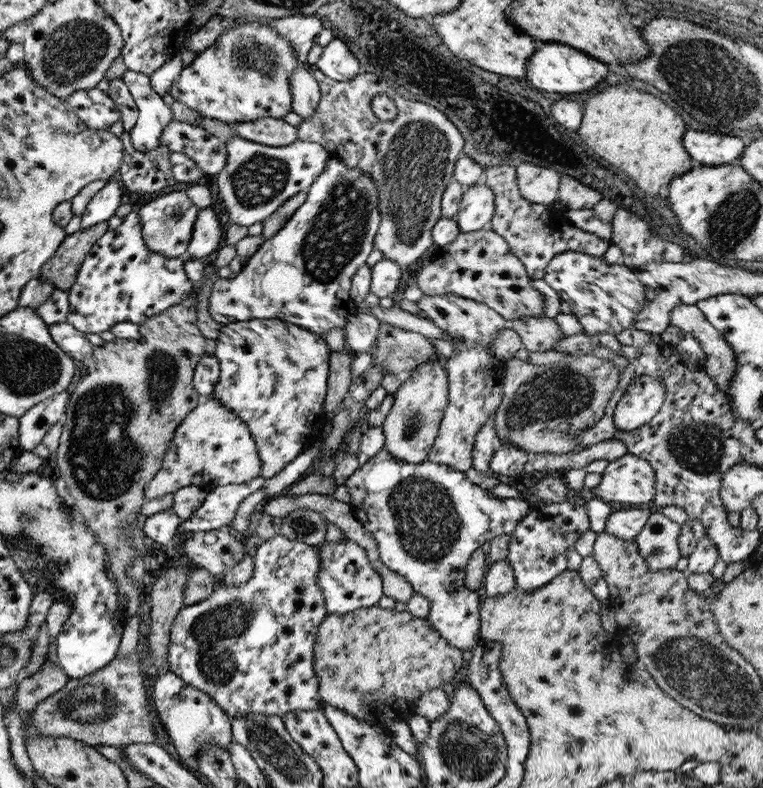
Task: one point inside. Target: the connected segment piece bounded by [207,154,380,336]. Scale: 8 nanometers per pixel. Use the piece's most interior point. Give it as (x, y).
(301, 275)

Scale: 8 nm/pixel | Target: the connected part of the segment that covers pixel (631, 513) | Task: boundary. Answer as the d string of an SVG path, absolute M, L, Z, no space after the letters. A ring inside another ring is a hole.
M636 506L612 511L607 517L603 533L616 536L621 540L633 541L649 515L647 508Z

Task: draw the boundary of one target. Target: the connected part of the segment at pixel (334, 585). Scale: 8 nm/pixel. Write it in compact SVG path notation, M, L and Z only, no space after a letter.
M347 538L335 543L323 540L316 546L320 560L316 585L324 598L326 614L353 612L376 604L382 595L382 580L369 564L363 547Z

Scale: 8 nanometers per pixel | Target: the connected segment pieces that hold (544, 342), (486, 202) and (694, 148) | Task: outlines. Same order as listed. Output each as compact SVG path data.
M520 316L506 322L507 326L519 335L522 348L525 348L528 353L554 350L558 340L563 337L554 318Z
M473 184L462 192L454 221L460 232L487 229L494 211L494 196L483 184Z
M689 127L684 130L681 140L693 164L707 166L724 165L733 159L738 160L745 146L740 137L701 132Z

